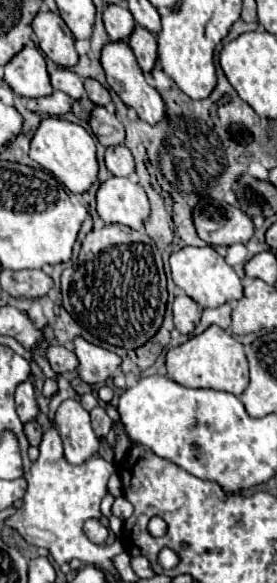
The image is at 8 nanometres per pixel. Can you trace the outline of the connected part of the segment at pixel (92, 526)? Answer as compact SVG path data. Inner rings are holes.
M89 519L87 523L85 523L85 527L83 527L83 531L85 531L85 535L93 541L93 543L105 543L105 539L107 539L107 535L109 535L109 531L99 523L99 519Z

